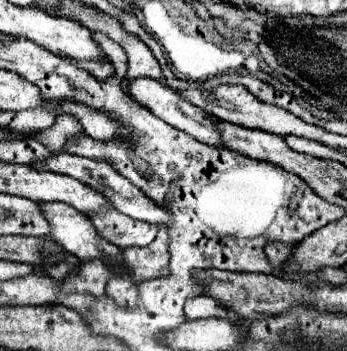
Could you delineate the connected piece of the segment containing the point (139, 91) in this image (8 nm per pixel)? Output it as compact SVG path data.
M141 76L141 78L133 78L127 82L127 96L135 102L139 102L139 106L147 108L149 112L153 112L157 118L165 120L167 124L171 124L173 128L179 128L187 134L191 134L193 138L197 138L199 142L205 142L205 144L211 144L215 148L221 148L223 146L223 140L221 140L221 134L217 130L217 124L219 124L219 118L217 116L211 116L207 114L205 110L201 110L199 106L187 102L185 98L181 98L175 90L163 86L161 82L157 80L151 80L147 76Z

